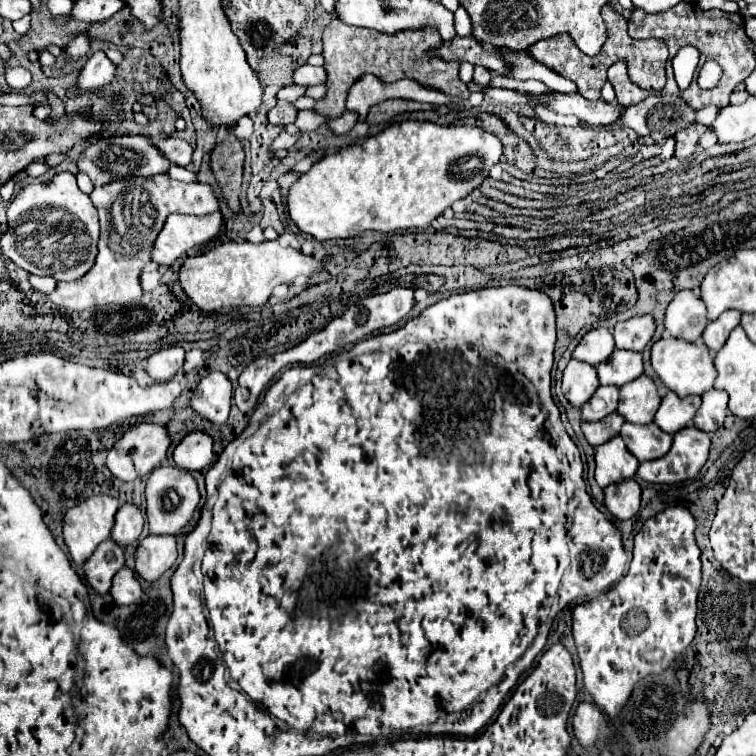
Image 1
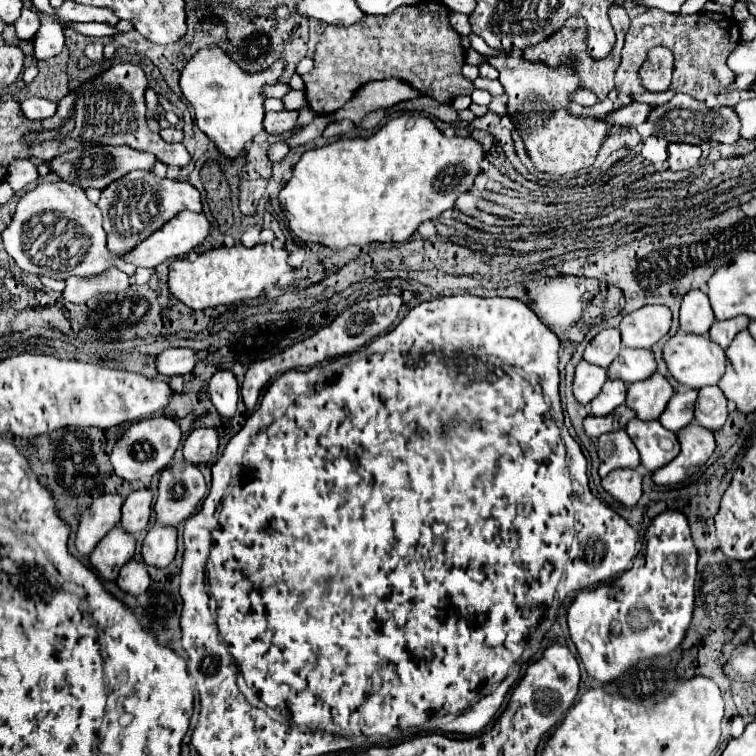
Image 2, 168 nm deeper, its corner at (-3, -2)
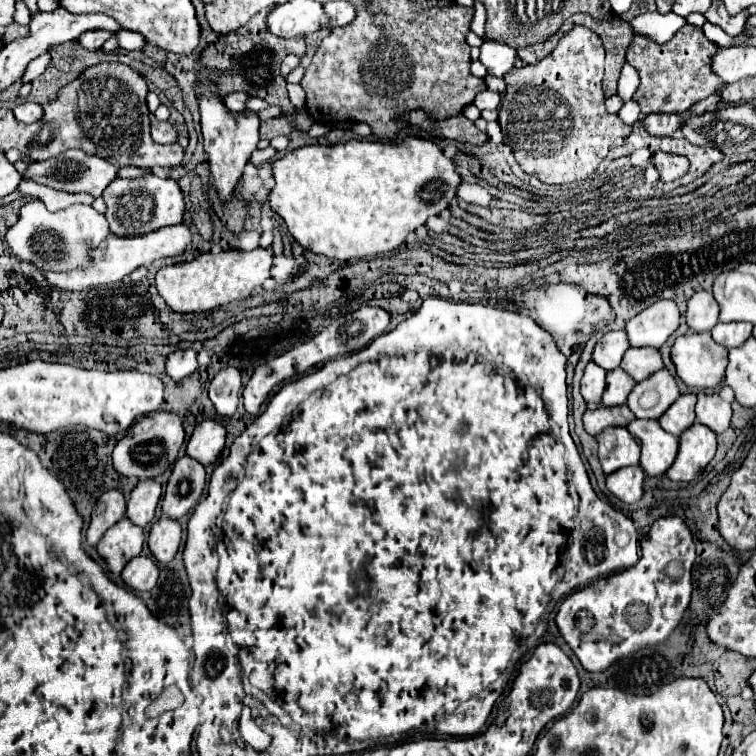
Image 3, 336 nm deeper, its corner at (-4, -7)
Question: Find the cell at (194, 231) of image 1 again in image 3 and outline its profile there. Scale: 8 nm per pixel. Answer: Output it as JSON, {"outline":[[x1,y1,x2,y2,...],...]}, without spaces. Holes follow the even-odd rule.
{"outline":[[184,224,166,226,166,228,154,230,150,234,136,236,136,238,122,238,122,236,116,236,116,234,110,232,104,242,100,242,98,246,94,246,90,250,92,264,88,268,74,268,70,272,48,272,46,278,52,286,62,288,62,290,86,290,86,288,92,288,92,286,112,284,112,282,120,282,122,276,130,274,138,266,148,266,150,262,154,262,158,258,180,256,182,252,186,252,190,248,190,242,192,242,190,230]]}

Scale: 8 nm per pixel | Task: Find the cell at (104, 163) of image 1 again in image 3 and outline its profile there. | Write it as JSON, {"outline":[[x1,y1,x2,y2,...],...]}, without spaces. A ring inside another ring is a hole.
{"outline":[[66,150,58,154,56,158,46,158,42,162,32,162,28,164,26,172,22,174,24,180,34,180,38,184,50,186,54,190,64,190,64,192,90,192,92,196,102,196,104,188,116,178,116,166,112,166,108,160,90,156,82,150]]}

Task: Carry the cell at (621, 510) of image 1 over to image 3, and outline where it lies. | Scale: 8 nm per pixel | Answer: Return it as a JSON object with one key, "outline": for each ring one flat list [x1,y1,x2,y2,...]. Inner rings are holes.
{"outline":[[626,466,606,476,608,490,626,504,638,502,642,498,644,494,642,484,644,484,644,472,640,470,640,466]]}

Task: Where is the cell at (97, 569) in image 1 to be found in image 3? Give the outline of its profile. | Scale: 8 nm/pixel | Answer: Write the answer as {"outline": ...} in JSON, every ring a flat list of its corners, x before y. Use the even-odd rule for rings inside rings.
{"outline":[[128,518,116,522,98,542,98,554,104,558,108,568,114,574,120,574,122,568,142,552,144,532,142,528,134,526]]}

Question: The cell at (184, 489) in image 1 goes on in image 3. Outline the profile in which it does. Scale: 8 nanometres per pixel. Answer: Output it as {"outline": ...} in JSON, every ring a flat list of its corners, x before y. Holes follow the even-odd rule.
{"outline":[[188,454,178,458,178,462,172,468,172,476,166,484,162,500,164,514,168,518,180,520,196,506,196,502,202,496,204,484,206,484,206,468]]}

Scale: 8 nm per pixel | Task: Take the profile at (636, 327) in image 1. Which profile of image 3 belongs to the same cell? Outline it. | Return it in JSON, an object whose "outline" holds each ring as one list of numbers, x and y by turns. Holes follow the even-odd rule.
{"outline":[[658,300,626,324,630,346,660,348,670,334,680,326,680,312,676,302]]}

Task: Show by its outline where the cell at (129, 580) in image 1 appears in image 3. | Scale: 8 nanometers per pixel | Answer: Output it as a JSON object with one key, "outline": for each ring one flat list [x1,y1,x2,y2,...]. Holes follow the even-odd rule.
{"outline":[[136,556,132,558,126,568,122,570,122,578,124,582,136,590,136,592,146,592,146,590,152,590,156,586,156,580,158,580,158,566,152,558,148,556]]}

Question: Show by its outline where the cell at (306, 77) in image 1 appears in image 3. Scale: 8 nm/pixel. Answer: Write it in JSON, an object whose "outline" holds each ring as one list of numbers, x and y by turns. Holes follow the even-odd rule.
{"outline":[[288,84,288,98,296,110,306,108,306,96,304,96,304,90,300,84]]}

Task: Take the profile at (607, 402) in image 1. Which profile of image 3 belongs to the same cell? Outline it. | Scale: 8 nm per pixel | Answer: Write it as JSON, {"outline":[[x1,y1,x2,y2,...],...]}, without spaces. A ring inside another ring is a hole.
{"outline":[[616,368,606,374,606,390,602,396,602,406,620,406,626,402,628,394,634,388,634,380,622,370]]}

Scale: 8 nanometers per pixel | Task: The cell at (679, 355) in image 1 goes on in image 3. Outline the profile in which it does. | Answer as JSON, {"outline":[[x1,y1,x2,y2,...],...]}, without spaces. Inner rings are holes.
{"outline":[[710,332,678,336,672,346,672,360,682,382,690,388,714,388,722,382,728,364,728,348,716,344]]}

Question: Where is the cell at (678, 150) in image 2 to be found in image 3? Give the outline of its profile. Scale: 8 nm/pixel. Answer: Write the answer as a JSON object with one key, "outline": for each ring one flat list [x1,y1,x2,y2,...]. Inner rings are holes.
{"outline":[[654,152,652,154,652,162,660,174,662,182,672,182,680,176,686,174,688,170,688,158,686,156,678,156,678,154,666,154,666,152]]}

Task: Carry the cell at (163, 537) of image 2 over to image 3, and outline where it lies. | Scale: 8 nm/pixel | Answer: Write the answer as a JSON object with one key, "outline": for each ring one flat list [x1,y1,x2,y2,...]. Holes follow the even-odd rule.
{"outline":[[162,516,160,520,154,522,152,530,150,530,150,538,148,538,148,548,154,554,154,558,162,564,168,564,180,546,182,540,182,528,178,522,174,522,172,518]]}

